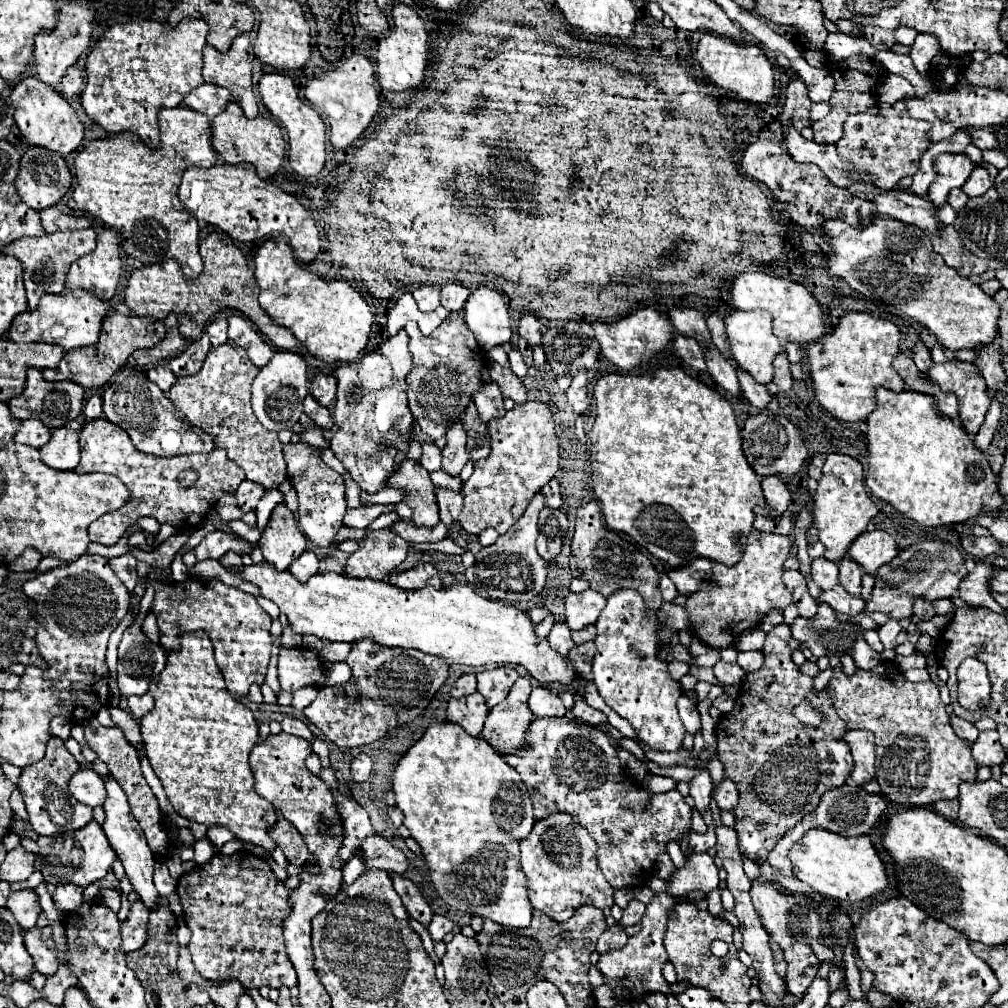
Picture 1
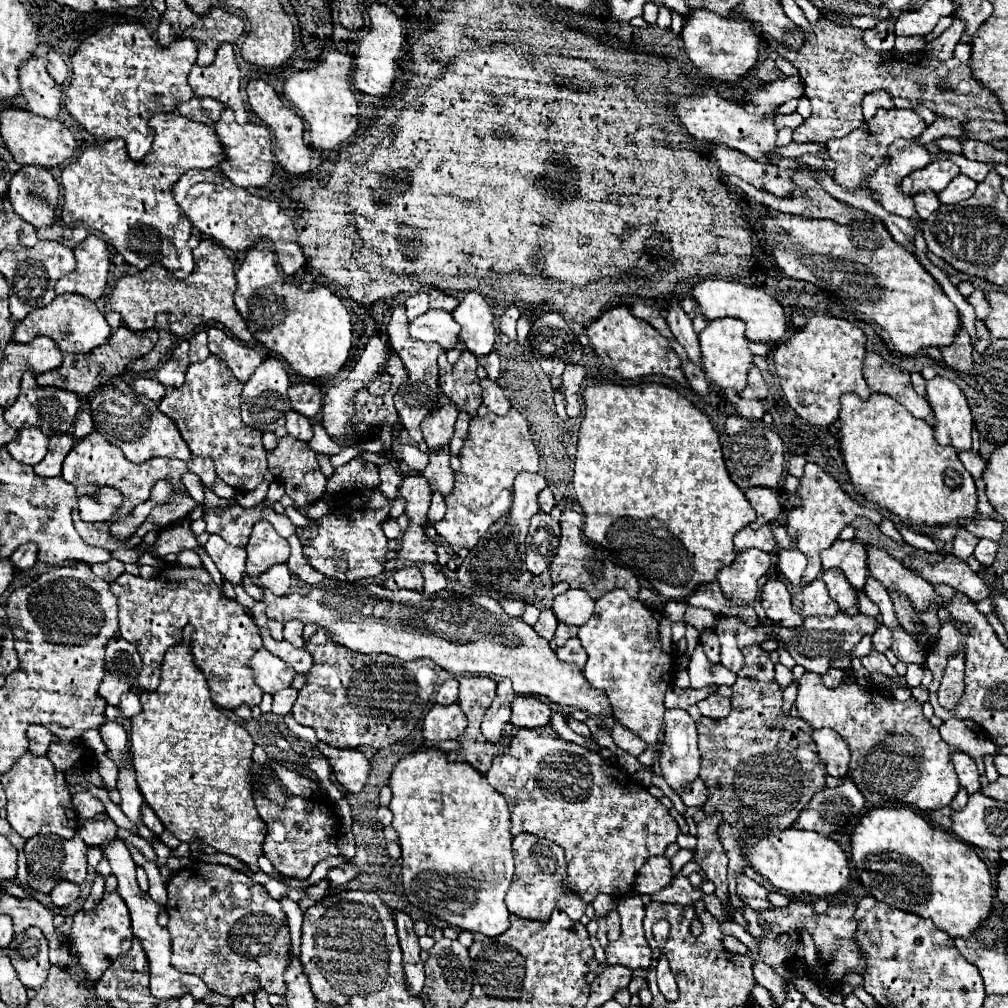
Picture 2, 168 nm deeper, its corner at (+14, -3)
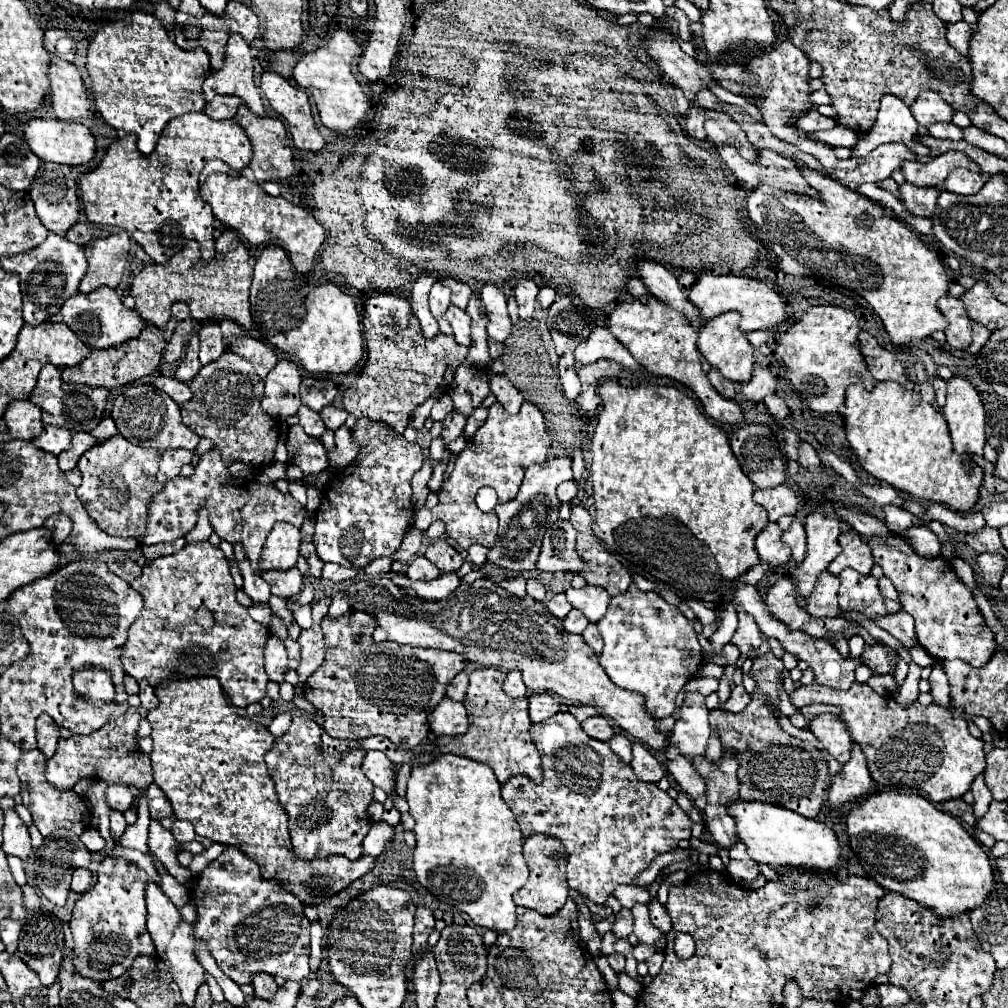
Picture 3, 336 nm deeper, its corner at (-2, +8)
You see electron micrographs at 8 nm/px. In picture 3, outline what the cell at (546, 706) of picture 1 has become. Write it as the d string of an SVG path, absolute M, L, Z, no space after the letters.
M546 692L532 694L528 698L528 702L530 702L530 720L532 720L532 724L544 722L546 718L554 716L560 708L560 702L552 694L546 694Z

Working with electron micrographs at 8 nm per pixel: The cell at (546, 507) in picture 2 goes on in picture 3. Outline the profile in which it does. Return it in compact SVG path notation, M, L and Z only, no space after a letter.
M574 480L564 482L564 484L560 484L560 486L558 486L558 498L560 498L560 502L562 502L562 504L568 504L576 494L578 494L578 486L576 486L576 482L574 482Z

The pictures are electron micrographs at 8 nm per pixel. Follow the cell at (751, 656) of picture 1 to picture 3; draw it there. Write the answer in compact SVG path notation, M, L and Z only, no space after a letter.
M734 606L738 612L738 628L732 636L732 644L740 648L742 654L746 654L748 650L756 650L762 644L762 632L756 626L756 622L752 620L750 614L746 614L742 608Z

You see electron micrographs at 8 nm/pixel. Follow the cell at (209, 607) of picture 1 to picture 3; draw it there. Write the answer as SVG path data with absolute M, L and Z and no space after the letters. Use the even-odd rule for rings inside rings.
M210 542L186 544L180 552L144 566L142 574L130 586L142 594L144 608L128 630L128 640L122 648L122 668L126 674L136 680L148 680L152 686L166 680L214 676L238 708L246 708L266 696L268 674L264 670L262 650L270 632L254 622L248 610L236 602L237 589L230 576L230 566L218 546ZM200 606L212 612L212 628L196 624L194 614Z

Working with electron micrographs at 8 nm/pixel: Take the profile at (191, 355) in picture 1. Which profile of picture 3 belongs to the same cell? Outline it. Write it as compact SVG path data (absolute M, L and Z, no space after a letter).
M194 336L194 338L190 340L190 344L188 344L186 356L182 358L182 362L180 362L174 378L180 380L180 382L190 382L190 380L198 374L200 368L202 368L202 364L200 364L200 360L198 360L198 338Z

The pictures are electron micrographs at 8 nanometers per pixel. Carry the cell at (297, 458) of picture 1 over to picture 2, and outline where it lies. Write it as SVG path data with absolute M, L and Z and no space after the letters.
M286 435L284 439L278 439L278 447L274 451L268 451L268 467L274 479L284 485L286 495L292 499L296 509L308 509L326 493L326 477L318 467L316 453L308 447L306 441L292 439L290 435Z

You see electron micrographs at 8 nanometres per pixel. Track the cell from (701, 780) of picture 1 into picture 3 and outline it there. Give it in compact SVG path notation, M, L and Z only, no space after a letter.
M686 692L680 716L672 730L670 746L686 758L702 756L706 752L710 732L712 730L708 722L708 708L704 704L704 696L698 692Z

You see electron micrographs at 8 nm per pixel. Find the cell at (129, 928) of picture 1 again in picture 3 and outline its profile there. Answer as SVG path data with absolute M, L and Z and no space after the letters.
M104 858L96 868L96 884L84 892L72 912L70 930L74 936L74 968L84 978L106 982L122 976L140 954L156 954L146 930L146 884L148 876L132 862Z

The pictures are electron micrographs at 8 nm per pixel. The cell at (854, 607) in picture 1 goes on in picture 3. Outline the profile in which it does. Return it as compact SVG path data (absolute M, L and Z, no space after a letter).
M822 572L816 580L816 586L812 594L806 600L806 610L810 616L816 618L836 618L840 614L838 608L838 576L832 576L830 572Z

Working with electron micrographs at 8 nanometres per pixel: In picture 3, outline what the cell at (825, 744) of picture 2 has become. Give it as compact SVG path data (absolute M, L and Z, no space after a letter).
M818 714L810 722L810 732L826 746L826 750L840 762L846 764L850 760L850 732L846 730L846 724L832 714Z

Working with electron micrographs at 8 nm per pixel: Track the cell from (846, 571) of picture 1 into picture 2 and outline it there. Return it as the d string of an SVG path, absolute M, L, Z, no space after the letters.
M828 569L828 571L822 573L820 579L826 583L832 599L838 603L838 607L840 607L842 613L848 613L848 615L856 615L858 613L856 589L848 583L848 579L844 579L842 571Z

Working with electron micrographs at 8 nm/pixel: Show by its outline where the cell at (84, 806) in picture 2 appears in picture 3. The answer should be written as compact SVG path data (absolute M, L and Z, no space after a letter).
M108 786L106 788L106 798L108 798L108 804L112 810L118 810L118 812L126 812L132 804L134 804L134 796L130 792L128 786Z

